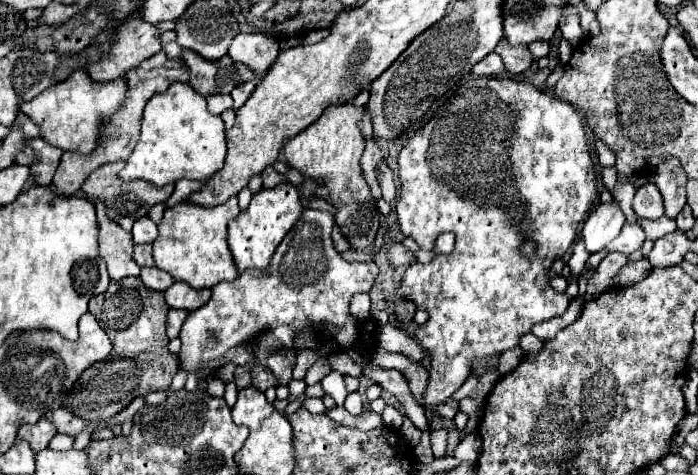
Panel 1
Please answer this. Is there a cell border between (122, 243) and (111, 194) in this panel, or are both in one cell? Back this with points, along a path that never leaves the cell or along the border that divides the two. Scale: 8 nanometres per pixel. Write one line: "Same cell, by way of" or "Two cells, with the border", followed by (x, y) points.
Two cells, with the border (94, 202), (95, 199), (101, 198), (102, 202), (106, 205), (106, 214), (114, 222), (117, 222), (118, 226), (125, 228), (125, 231), (132, 232)

